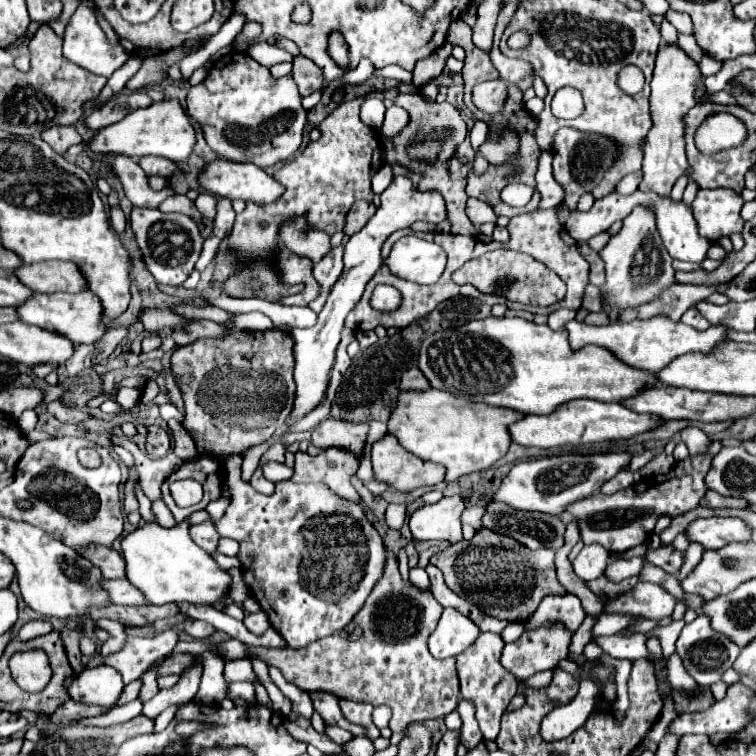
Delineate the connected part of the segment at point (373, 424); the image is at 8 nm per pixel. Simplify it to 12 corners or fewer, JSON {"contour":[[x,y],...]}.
{"contour":[[369,421],[367,443],[388,433],[386,423]]}

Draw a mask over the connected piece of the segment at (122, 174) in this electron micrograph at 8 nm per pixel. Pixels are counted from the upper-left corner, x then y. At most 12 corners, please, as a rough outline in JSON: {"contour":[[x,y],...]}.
{"contour":[[128,156],[112,168],[134,206],[154,208],[174,190],[152,190],[146,172]]}

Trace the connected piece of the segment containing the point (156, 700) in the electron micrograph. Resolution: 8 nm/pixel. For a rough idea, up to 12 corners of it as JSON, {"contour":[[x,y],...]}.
{"contour":[[202,664],[190,666],[172,688],[159,690],[143,703],[154,719],[171,705],[192,702]]}

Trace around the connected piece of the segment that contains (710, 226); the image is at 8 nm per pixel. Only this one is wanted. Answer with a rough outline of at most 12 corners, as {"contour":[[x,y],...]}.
{"contour":[[730,188],[698,190],[694,218],[710,242],[740,232],[744,200]]}

